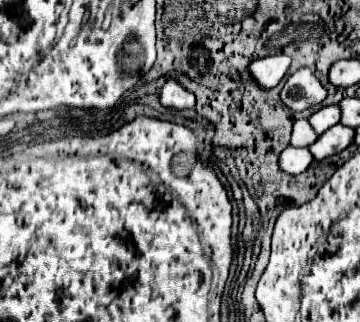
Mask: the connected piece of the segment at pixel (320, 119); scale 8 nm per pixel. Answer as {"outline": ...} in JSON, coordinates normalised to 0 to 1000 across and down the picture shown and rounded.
{"outline":[[[908,326],[908,332],[892,332],[892,339],[881,339],[875,351],[864,351],[853,376],[858,376],[858,388],[869,394],[869,407],[875,407],[881,419],[892,419],[892,413],[903,413],[914,394],[925,394],[925,388],[942,382],[942,345],[936,345],[931,326]]]}

